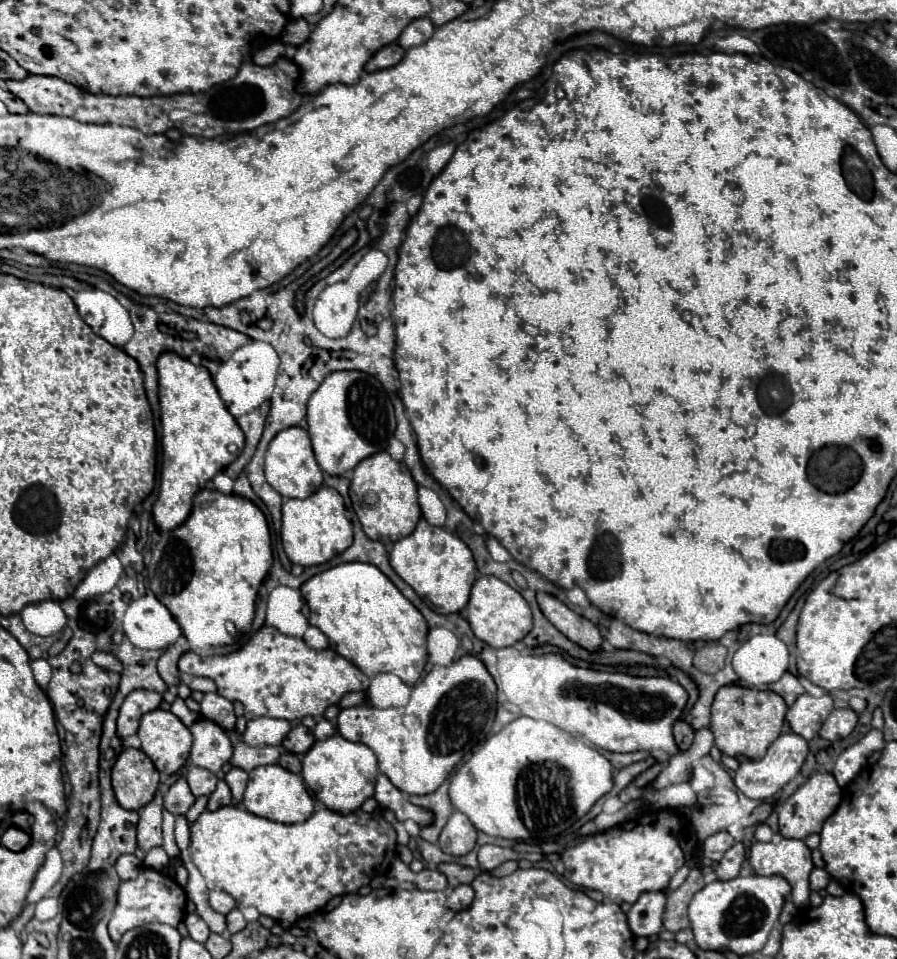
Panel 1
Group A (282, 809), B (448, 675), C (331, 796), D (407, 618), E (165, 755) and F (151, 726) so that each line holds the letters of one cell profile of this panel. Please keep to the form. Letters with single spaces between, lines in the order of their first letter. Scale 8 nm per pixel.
A
B
C
D
E F

